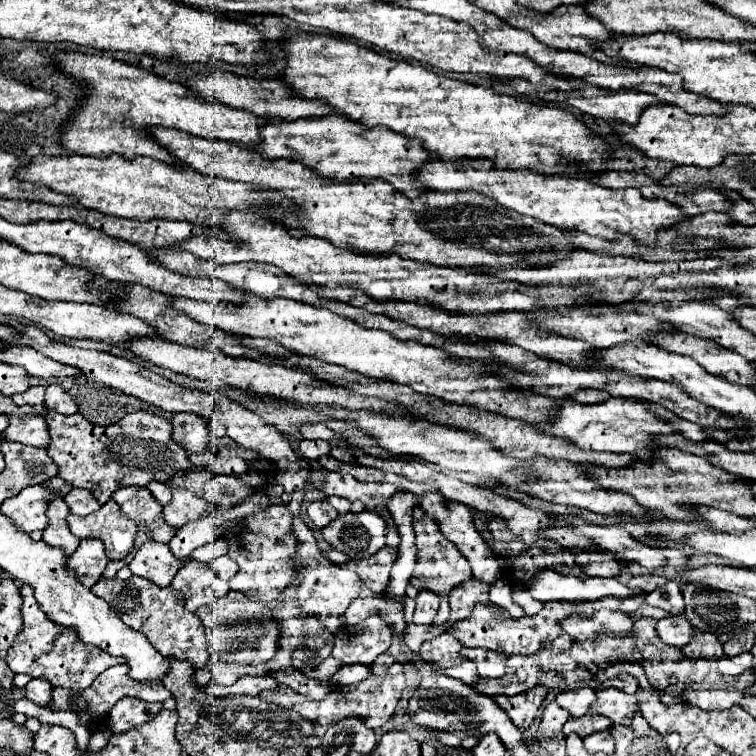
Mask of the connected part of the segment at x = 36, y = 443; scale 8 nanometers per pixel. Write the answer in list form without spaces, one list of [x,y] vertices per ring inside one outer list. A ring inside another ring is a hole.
[[[10,417],[10,425],[4,431],[8,441],[18,441],[30,447],[48,447],[50,433],[42,417]]]

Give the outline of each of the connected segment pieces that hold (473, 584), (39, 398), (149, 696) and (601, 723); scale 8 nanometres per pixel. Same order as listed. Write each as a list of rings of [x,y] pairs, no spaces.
[[[470,577],[466,583],[454,587],[454,591],[450,591],[451,615],[448,622],[454,624],[468,619],[476,603],[490,603],[488,589],[490,583],[484,583],[476,577]]]
[[[30,387],[26,393],[16,393],[12,399],[16,405],[40,405],[44,403],[44,387]]]
[[[127,665],[110,667],[102,675],[98,675],[96,681],[86,691],[82,691],[82,695],[90,705],[90,711],[80,715],[84,725],[94,727],[94,723],[98,719],[104,719],[114,707],[114,703],[120,701],[122,697],[133,697],[144,701],[166,701],[170,697],[170,691],[166,691],[162,681],[138,682],[131,679],[128,674]]]
[[[588,711],[584,717],[568,719],[564,725],[564,735],[576,733],[580,737],[586,737],[586,735],[592,735],[596,731],[606,731],[610,725],[612,723],[610,723],[610,719],[606,719],[606,715],[598,715],[594,711]]]

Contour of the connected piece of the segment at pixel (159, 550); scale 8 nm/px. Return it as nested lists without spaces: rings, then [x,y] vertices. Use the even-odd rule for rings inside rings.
[[[146,541],[130,561],[130,571],[134,575],[146,577],[152,583],[160,587],[168,587],[170,579],[178,573],[178,567],[182,567],[184,559],[176,559],[166,543],[158,541]]]

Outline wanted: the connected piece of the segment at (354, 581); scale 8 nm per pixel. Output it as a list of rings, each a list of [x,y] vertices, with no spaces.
[[[292,494],[292,500],[287,504],[293,511],[293,527],[296,538],[299,544],[298,547],[298,561],[302,561],[302,567],[296,571],[296,575],[302,579],[302,585],[300,585],[300,591],[298,591],[298,603],[302,605],[304,611],[308,613],[316,613],[318,621],[324,621],[324,625],[336,633],[340,627],[342,627],[342,613],[346,611],[346,607],[360,597],[362,593],[362,579],[358,573],[346,569],[346,567],[338,567],[338,565],[332,565],[326,557],[320,555],[320,549],[312,537],[312,530],[307,527],[302,521],[300,521],[300,508],[302,499],[297,495]]]

